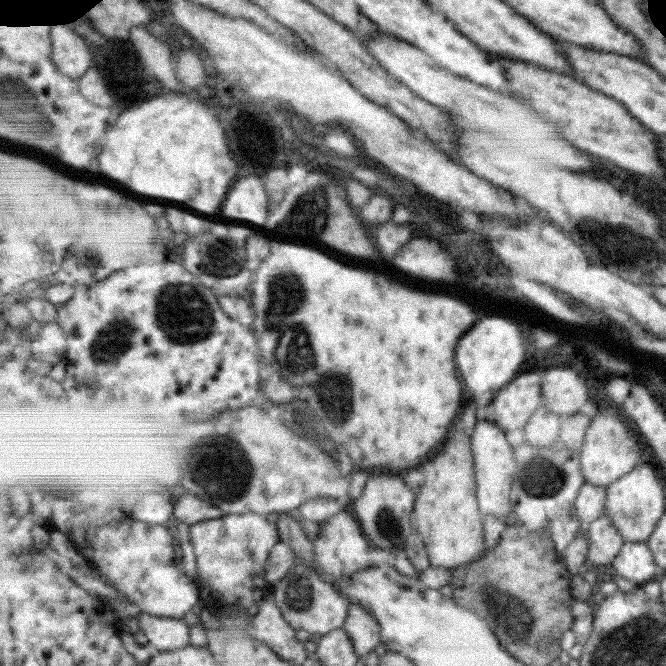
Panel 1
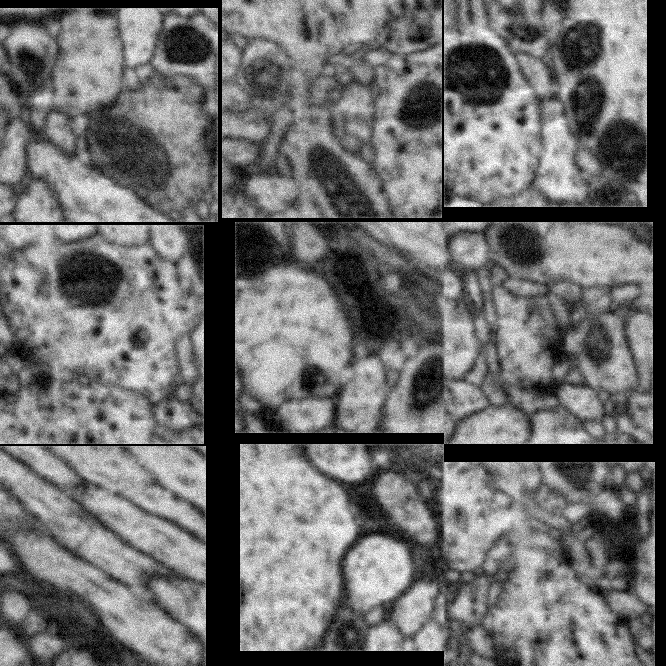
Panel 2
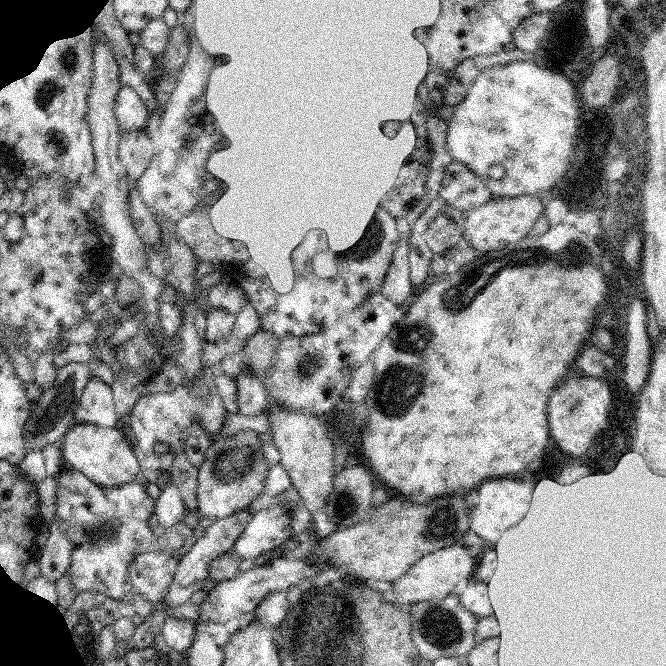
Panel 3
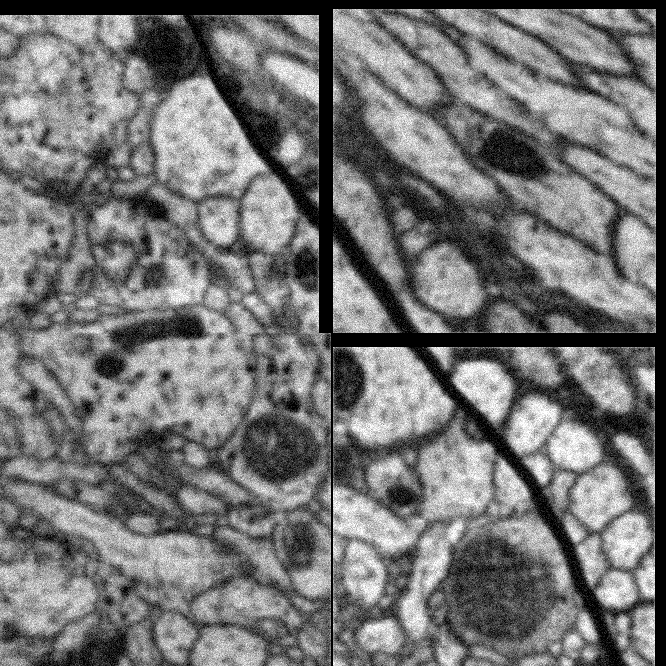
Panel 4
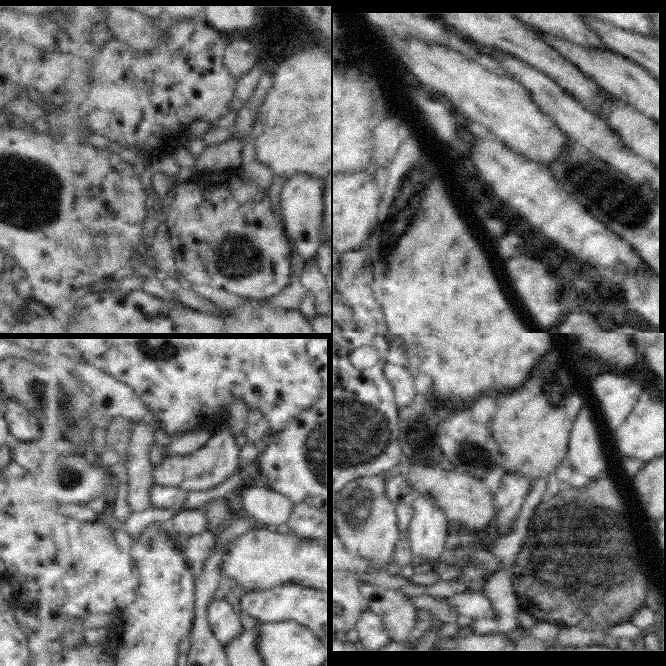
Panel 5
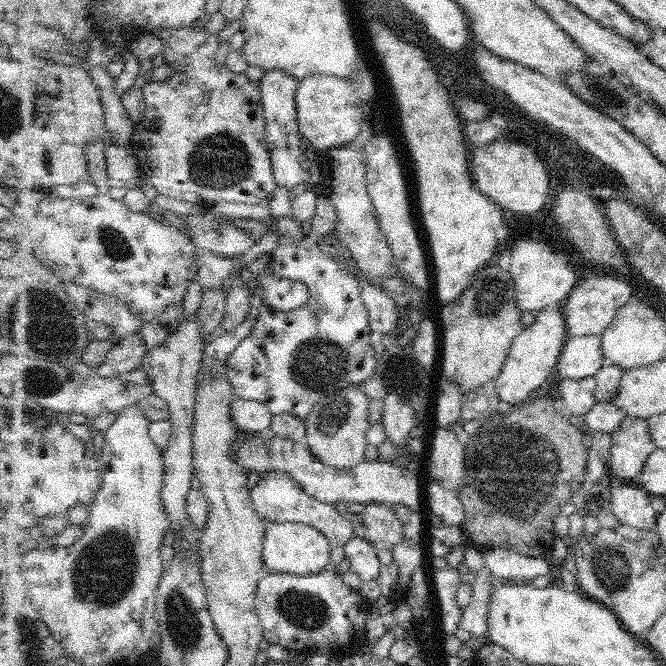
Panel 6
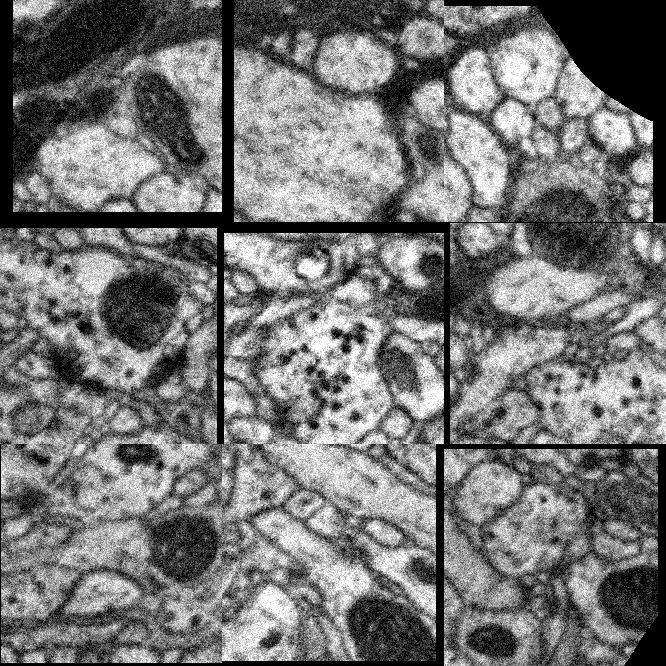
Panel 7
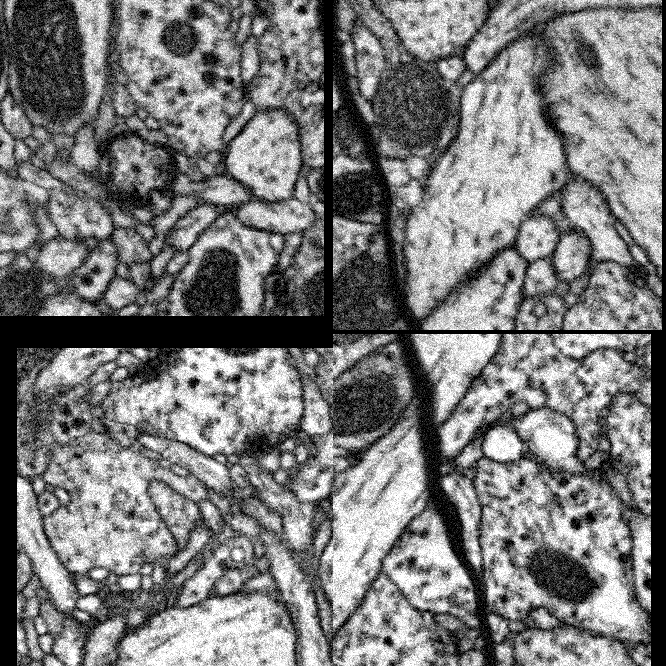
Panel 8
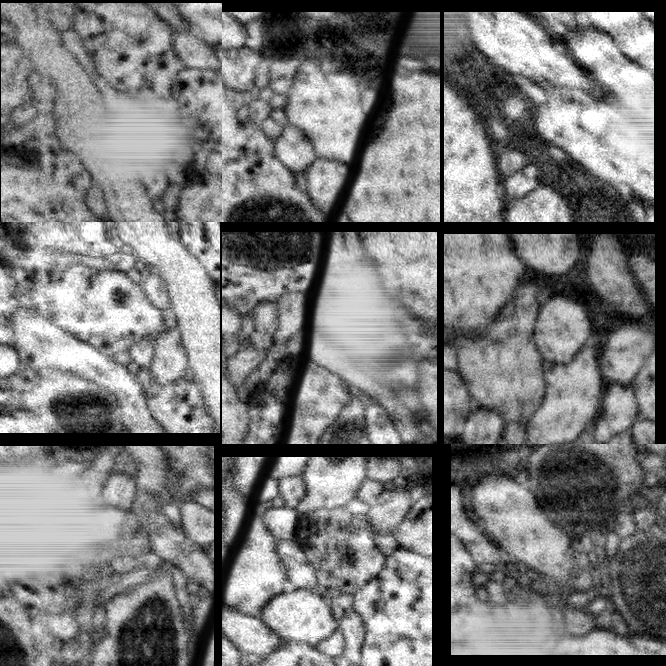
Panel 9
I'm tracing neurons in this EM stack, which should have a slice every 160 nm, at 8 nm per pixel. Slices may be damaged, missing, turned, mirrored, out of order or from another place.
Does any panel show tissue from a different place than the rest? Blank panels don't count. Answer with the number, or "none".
8

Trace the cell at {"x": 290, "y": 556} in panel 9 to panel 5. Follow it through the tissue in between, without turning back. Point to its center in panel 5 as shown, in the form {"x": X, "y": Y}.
{"x": 290, "y": 602}

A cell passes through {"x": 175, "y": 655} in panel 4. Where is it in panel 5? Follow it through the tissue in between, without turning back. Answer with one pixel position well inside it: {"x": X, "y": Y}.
{"x": 226, "y": 622}

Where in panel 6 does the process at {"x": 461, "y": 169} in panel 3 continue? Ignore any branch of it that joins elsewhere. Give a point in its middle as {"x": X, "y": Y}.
{"x": 283, "y": 136}

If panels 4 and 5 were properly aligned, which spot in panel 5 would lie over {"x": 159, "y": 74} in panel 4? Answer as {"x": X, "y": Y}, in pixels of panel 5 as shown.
{"x": 254, "y": 54}

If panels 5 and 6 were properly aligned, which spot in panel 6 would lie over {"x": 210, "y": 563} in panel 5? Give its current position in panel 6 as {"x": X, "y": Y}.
{"x": 185, "y": 467}

